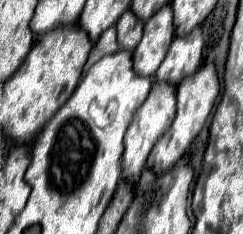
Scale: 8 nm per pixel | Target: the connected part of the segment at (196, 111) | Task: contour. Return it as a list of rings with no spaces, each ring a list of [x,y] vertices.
[[[205,63],[197,73],[185,77],[177,85],[177,115],[175,115],[173,125],[159,137],[159,141],[151,149],[149,159],[147,159],[149,169],[153,169],[157,173],[163,173],[165,169],[171,169],[175,165],[175,161],[185,155],[191,141],[197,137],[203,123],[207,121],[207,117],[209,117],[209,113],[211,113],[211,109],[215,105],[217,95],[219,95],[219,79],[217,79],[213,63]]]

